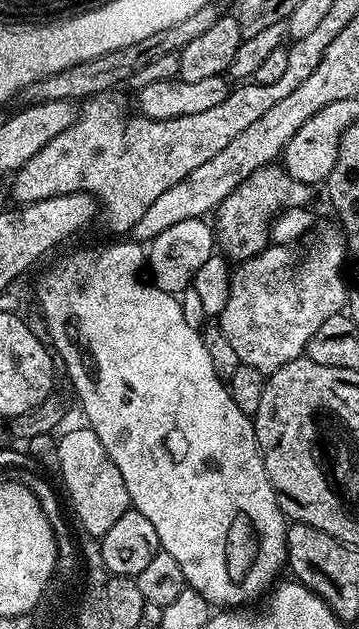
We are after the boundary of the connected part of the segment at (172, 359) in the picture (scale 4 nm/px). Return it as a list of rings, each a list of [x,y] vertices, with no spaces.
[[[135,239],[112,240],[116,241],[110,242],[109,245],[96,245],[93,249],[76,249],[73,253],[58,258],[41,275],[40,282],[36,285],[35,304],[45,317],[44,329],[47,340],[59,364],[61,366],[64,364],[68,368],[68,377],[72,380],[77,395],[80,396],[80,405],[84,408],[85,415],[88,416],[87,428],[92,429],[94,435],[98,435],[102,447],[106,447],[106,455],[114,459],[114,467],[118,467],[118,471],[122,474],[122,483],[126,483],[131,508],[146,515],[146,519],[150,519],[154,531],[158,531],[161,550],[178,563],[187,588],[198,591],[198,595],[202,595],[202,599],[206,599],[213,607],[247,606],[261,595],[267,594],[277,584],[281,576],[280,568],[282,570],[285,568],[288,559],[286,551],[288,525],[284,512],[276,501],[274,487],[266,475],[264,460],[256,442],[256,426],[253,418],[238,411],[234,399],[230,399],[227,384],[221,381],[220,376],[214,371],[214,363],[210,363],[210,351],[206,351],[201,330],[190,327],[190,323],[186,323],[179,300],[173,294],[162,291],[155,283],[140,281],[140,268],[143,270],[146,265],[145,246]]]

